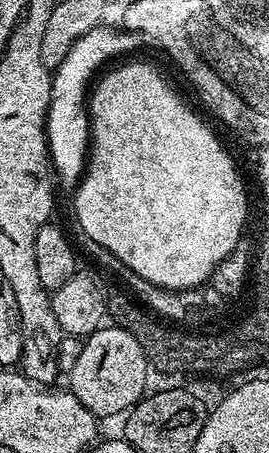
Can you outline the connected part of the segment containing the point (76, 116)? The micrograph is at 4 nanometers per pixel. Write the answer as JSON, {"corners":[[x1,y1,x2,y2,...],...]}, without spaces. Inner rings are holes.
{"corners":[[103,24,84,32,84,36,80,36,80,40,76,40,76,44,72,44,68,56,64,56,64,60,58,69,53,71,50,79,50,107,46,117,46,143,50,149,50,165,57,181,61,185,63,182,64,185,70,186,69,188,77,187,78,183,82,181,82,171,86,169,88,151,92,141,87,91,91,89,99,71,107,65,105,62,109,58,116,57,121,50,130,54,133,50,147,45,146,37,142,34,115,26],[62,82,78,82,79,88,83,91,62,90]]}

